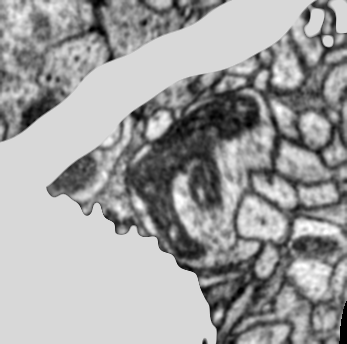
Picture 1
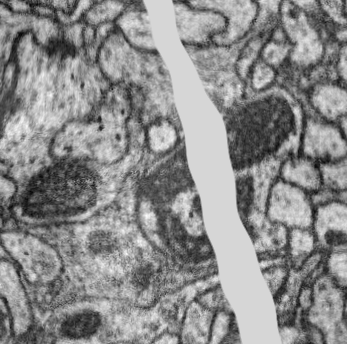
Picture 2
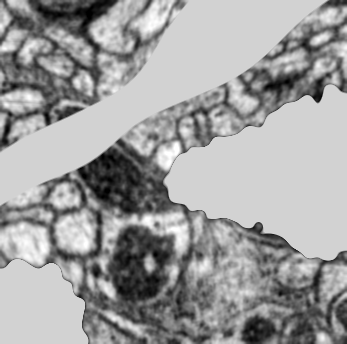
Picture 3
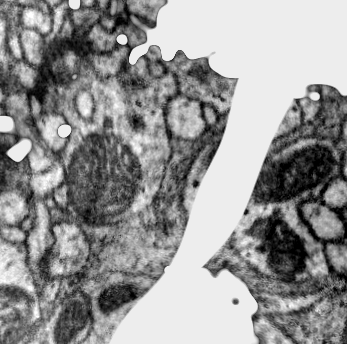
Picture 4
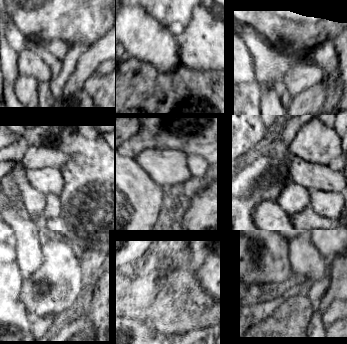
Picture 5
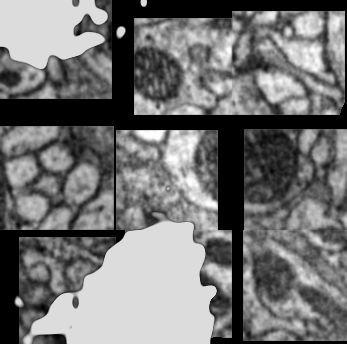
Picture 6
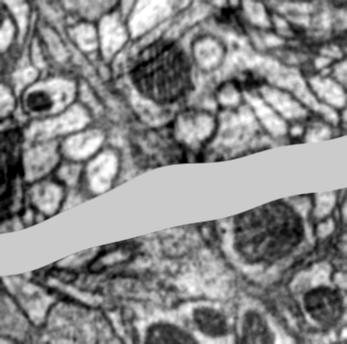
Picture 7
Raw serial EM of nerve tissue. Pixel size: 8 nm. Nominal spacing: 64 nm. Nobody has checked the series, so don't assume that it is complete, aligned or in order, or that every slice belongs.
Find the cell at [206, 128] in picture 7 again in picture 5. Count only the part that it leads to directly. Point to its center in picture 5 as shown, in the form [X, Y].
[165, 164]

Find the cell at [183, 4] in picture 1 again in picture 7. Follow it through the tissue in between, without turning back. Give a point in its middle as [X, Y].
[152, 7]

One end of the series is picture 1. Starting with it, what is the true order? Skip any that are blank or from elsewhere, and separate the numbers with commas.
1, 2, 3, 4, 5, 6, 7

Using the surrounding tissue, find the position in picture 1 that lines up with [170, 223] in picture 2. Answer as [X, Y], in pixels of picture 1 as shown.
[169, 212]

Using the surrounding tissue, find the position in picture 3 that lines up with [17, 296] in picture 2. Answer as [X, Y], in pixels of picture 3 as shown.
[320, 294]

